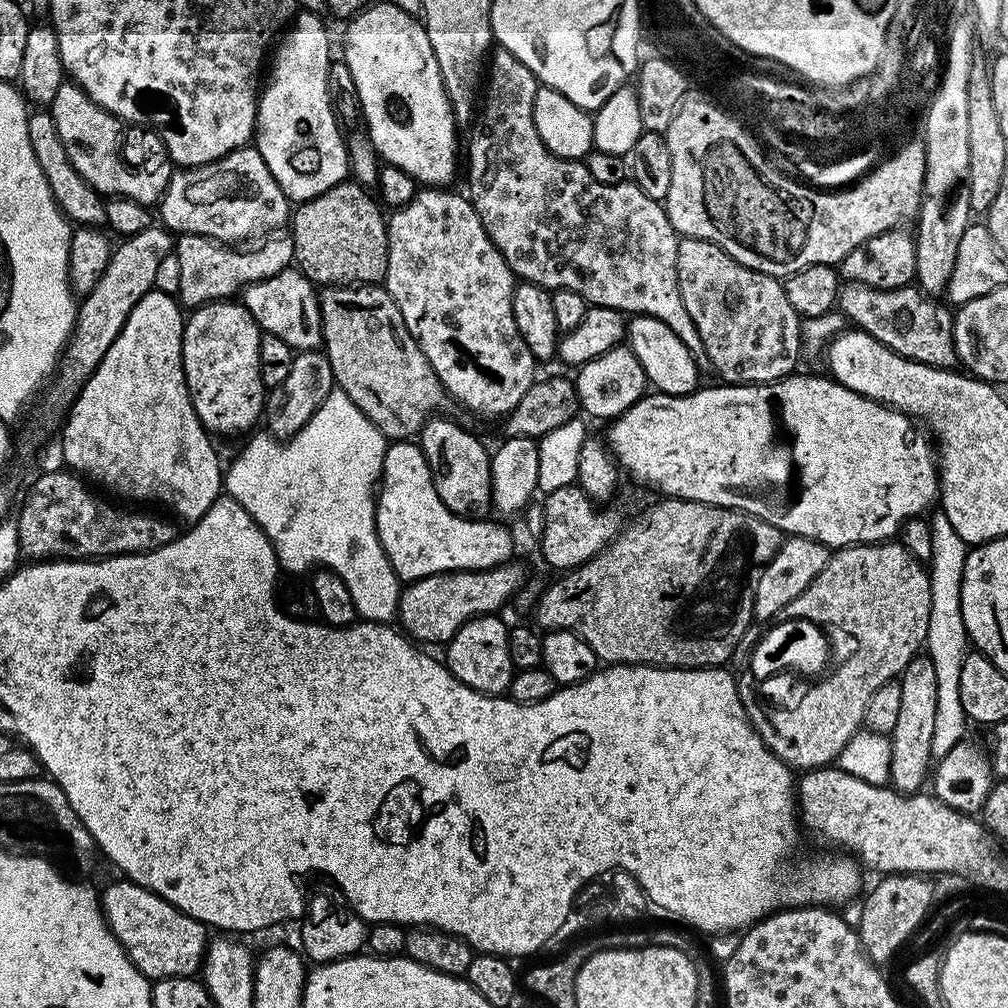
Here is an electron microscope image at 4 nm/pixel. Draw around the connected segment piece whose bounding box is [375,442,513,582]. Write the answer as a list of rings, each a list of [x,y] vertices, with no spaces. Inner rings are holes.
[[[392,442],[384,450],[384,467],[378,480],[376,502],[376,533],[384,547],[390,566],[401,581],[421,580],[424,576],[437,576],[439,572],[480,572],[483,568],[496,568],[513,559],[511,534],[500,524],[487,524],[480,518],[465,518],[449,510],[434,490],[432,471],[424,452],[416,442]]]

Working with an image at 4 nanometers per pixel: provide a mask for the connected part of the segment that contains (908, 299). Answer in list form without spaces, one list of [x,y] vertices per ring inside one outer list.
[[[848,282],[841,287],[838,312],[849,325],[855,326],[868,336],[873,336],[879,344],[897,352],[899,356],[905,356],[907,360],[932,364],[936,368],[952,368],[958,360],[956,347],[952,344],[953,309],[947,303],[939,304],[942,303],[939,299],[929,298],[920,290],[914,291],[912,296],[912,291],[911,287],[878,289]]]

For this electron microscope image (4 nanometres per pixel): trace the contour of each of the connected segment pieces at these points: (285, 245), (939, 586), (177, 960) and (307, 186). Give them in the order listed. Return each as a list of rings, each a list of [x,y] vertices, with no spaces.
[[[177,235],[174,240],[174,254],[178,258],[179,303],[185,309],[195,310],[205,304],[224,302],[235,297],[232,296],[235,292],[236,295],[243,293],[248,285],[266,278],[274,278],[274,274],[293,267],[296,255],[291,235],[280,235],[260,242],[265,244],[258,245],[256,252],[239,252],[239,247],[222,244],[210,236]]]
[[[943,514],[930,520],[932,529],[932,559],[930,561],[930,610],[928,611],[928,634],[926,655],[934,662],[934,674],[938,674],[938,718],[934,718],[933,757],[950,754],[956,744],[965,739],[966,717],[962,710],[962,694],[958,694],[958,678],[962,674],[962,662],[970,648],[968,631],[962,622],[962,574],[964,559],[970,548],[958,538],[954,526]]]
[[[120,878],[117,884],[102,892],[102,907],[108,926],[123,946],[124,953],[149,981],[169,980],[171,976],[192,978],[201,971],[210,943],[205,925],[166,902],[158,893]]]
[[[301,11],[291,21],[290,27],[275,45],[274,55],[270,60],[270,71],[267,73],[266,83],[259,93],[256,106],[254,146],[262,154],[262,162],[268,164],[268,169],[274,174],[278,186],[292,202],[303,202],[320,196],[334,185],[341,183],[350,172],[348,151],[340,126],[336,123],[328,93],[328,75],[334,53],[328,45],[328,32],[320,19],[321,17],[315,12]]]

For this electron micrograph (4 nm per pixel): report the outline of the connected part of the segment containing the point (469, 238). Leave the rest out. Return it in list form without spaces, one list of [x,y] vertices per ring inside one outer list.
[[[440,186],[425,187],[423,190],[417,191],[410,203],[402,208],[395,209],[391,213],[392,216],[387,217],[388,265],[386,266],[386,274],[382,284],[388,290],[394,302],[398,304],[407,330],[413,336],[417,346],[421,348],[422,354],[428,359],[434,374],[441,380],[445,393],[451,399],[453,396],[454,399],[461,400],[466,407],[474,412],[486,412],[494,416],[501,415],[500,417],[503,417],[505,414],[514,411],[518,406],[518,402],[522,402],[522,394],[526,394],[526,390],[530,390],[530,386],[536,383],[538,379],[538,373],[536,373],[538,361],[536,357],[530,354],[530,350],[526,346],[526,342],[518,334],[518,326],[514,322],[512,299],[514,298],[514,290],[518,281],[512,275],[506,258],[502,258],[502,254],[486,234],[486,230],[482,226],[482,218],[478,218],[478,214],[467,195],[460,193],[459,196],[456,192],[448,191],[452,190],[445,190]]]

